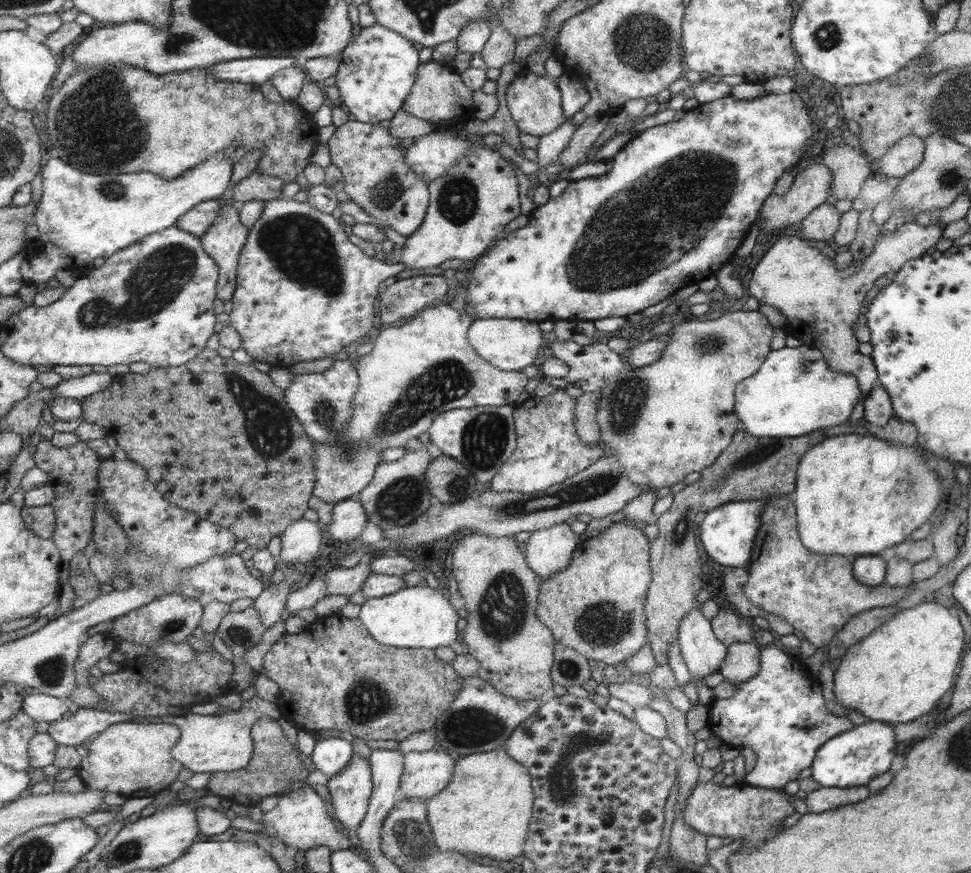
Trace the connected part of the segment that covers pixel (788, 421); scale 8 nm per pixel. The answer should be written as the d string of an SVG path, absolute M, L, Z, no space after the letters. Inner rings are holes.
M806 345L772 349L758 372L737 385L738 418L742 418L743 428L756 438L782 438L782 436L804 436L808 432L848 423L858 401L861 400L861 384L856 375L844 374L830 366L821 351Z

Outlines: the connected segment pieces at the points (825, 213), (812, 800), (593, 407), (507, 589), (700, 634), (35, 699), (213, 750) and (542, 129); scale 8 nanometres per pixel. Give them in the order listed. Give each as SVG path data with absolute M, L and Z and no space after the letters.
M832 204L821 205L808 217L804 217L802 234L806 238L810 238L810 240L826 241L838 231L840 217L842 217L842 214L838 213Z
M867 785L853 788L821 787L805 798L808 813L825 813L844 805L865 801L872 795Z
M599 391L583 393L578 397L573 413L574 426L578 430L578 436L588 446L596 446L600 440L600 426L596 421L598 401L600 401Z
M480 532L464 537L452 556L452 574L458 584L459 593L466 601L468 617L461 630L460 640L468 647L468 655L480 665L474 676L489 683L502 695L509 698L534 700L548 690L553 690L552 668L556 640L552 632L536 617L540 582L529 567L528 559L518 550L516 540L510 537L496 538Z
M695 609L681 621L677 639L690 675L696 680L698 702L712 704L714 691L701 679L718 670L727 656L727 647L720 643L714 622L706 620L701 610Z
M35 692L25 700L23 708L38 722L53 723L62 720L70 712L70 702L64 699Z
M256 694L248 701L244 701L238 711L226 711L213 715L199 715L186 712L184 715L166 715L161 721L176 725L181 729L181 740L173 747L172 756L185 769L194 774L213 772L232 772L245 769L248 760L253 757L253 725L258 717L270 715L274 720L282 719L282 712L276 702L262 700Z
M522 68L519 74L522 76L510 83L510 87L506 91L508 108L514 122L525 134L541 137L552 133L565 121L557 81L538 74L531 74L525 68Z

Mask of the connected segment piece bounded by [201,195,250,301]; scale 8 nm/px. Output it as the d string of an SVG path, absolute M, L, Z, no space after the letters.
M225 195L219 200L219 212L213 225L201 237L205 251L211 255L220 267L218 280L218 298L230 300L237 291L237 270L240 267L240 256L249 236L249 227L241 221L238 203L228 200Z

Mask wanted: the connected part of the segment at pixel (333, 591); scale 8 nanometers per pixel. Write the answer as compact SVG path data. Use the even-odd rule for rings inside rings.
M364 559L358 562L356 566L350 568L339 567L330 570L325 574L326 590L328 595L350 596L358 590L362 590L366 582L366 578L373 573L370 572L370 562Z

